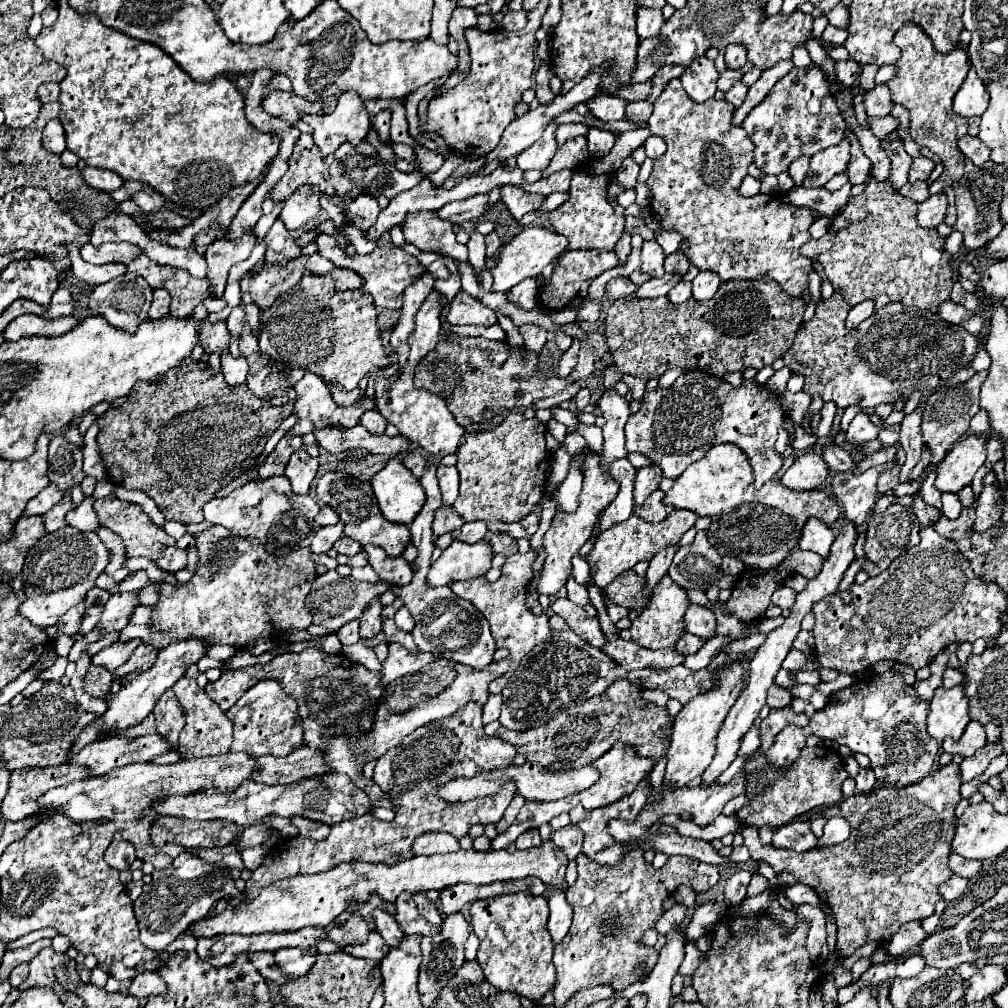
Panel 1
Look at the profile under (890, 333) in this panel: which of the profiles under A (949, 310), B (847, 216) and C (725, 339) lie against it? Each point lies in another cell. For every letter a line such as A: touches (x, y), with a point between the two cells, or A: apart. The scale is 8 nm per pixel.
A: touches (947, 321)
B: touches (914, 305)
C: touches (792, 340)

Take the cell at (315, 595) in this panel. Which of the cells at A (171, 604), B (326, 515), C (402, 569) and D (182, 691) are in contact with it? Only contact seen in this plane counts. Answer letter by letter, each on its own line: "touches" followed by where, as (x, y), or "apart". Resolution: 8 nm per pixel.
A: touches (306, 596)
B: apart
C: touches (388, 581)
D: apart

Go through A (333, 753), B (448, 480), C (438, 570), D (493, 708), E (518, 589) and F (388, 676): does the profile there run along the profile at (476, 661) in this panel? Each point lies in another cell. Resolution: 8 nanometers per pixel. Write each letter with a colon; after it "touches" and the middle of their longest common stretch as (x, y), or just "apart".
A: touches (465, 663)
B: touches (438, 485)
C: touches (430, 582)
D: apart
E: touches (478, 611)
F: touches (428, 652)

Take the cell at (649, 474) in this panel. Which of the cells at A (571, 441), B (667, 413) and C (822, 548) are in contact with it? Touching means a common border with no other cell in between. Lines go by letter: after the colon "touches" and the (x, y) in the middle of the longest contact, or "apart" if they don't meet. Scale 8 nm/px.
A: apart
B: touches (659, 468)
C: apart

